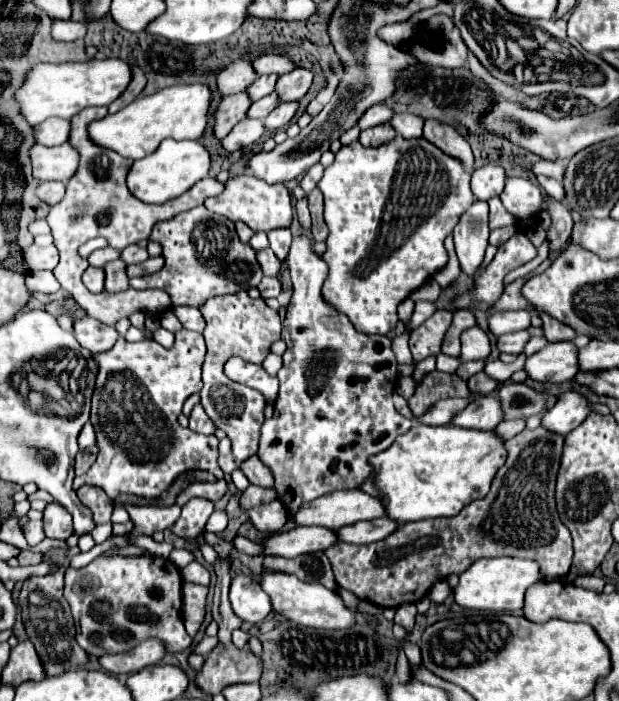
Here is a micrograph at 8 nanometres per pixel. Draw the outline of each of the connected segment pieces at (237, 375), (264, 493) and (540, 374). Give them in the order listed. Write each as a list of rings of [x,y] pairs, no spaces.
[[[230,358],[226,362],[226,376],[238,384],[258,390],[268,402],[274,402],[278,392],[278,380],[270,376],[260,364],[250,364],[242,358]]]
[[[248,486],[242,496],[240,496],[240,508],[244,512],[248,512],[250,508],[258,506],[258,504],[264,504],[264,502],[272,502],[276,498],[276,492],[274,490],[268,490],[268,488],[256,488],[256,486]]]
[[[552,342],[526,360],[526,372],[536,382],[560,384],[572,380],[578,372],[578,346],[574,342]]]

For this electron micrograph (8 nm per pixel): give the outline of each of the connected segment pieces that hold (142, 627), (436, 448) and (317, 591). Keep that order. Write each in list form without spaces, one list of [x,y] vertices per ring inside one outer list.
[[[100,556],[80,570],[68,568],[64,598],[76,620],[76,642],[92,656],[128,652],[150,638],[162,640],[166,652],[182,652],[192,646],[182,618],[182,576],[166,558]]]
[[[414,422],[388,450],[372,456],[372,464],[388,518],[404,524],[424,518],[456,516],[470,502],[484,498],[506,456],[504,438],[494,430],[486,432]]]
[[[264,572],[260,586],[272,598],[274,610],[284,618],[294,620],[296,624],[312,628],[330,628],[330,630],[350,628],[350,624],[354,624],[354,612],[344,606],[342,598],[334,590],[328,590],[322,584],[302,582],[288,572]]]

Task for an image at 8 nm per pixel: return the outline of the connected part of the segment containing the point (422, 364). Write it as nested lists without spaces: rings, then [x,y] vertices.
[[[429,356],[416,364],[412,378],[416,384],[419,384],[428,373],[434,370],[436,370],[436,357]]]

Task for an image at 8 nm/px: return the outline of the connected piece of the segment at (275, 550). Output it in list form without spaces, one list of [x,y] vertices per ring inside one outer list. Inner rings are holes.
[[[296,526],[294,530],[274,534],[272,538],[264,540],[266,544],[266,556],[284,556],[284,558],[296,558],[300,554],[310,554],[318,550],[326,550],[334,544],[338,544],[338,532],[332,528],[322,526]]]

